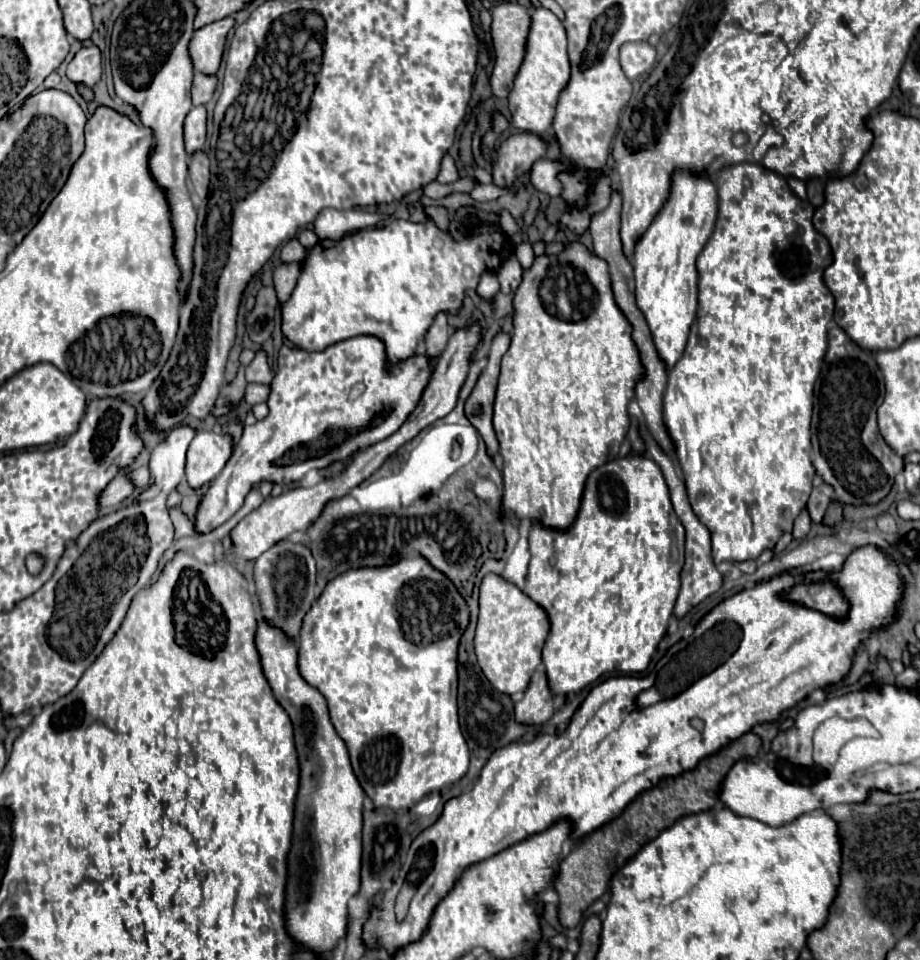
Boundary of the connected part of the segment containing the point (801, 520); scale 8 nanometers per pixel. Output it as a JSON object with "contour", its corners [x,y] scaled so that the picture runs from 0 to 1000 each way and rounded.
{"contour":[[[873,530],[873,534],[864,541],[860,557],[862,557],[862,561],[875,561],[875,557],[879,555],[879,551],[882,551],[882,541],[879,541],[877,530]]]}

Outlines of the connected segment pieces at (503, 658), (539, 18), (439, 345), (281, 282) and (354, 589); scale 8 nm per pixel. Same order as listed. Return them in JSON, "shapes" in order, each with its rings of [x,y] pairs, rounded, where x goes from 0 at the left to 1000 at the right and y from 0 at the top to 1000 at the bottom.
{"shapes":[[[[538,597],[527,599],[523,607],[523,620],[521,620],[521,649],[516,657],[516,682],[527,705],[540,720],[558,724],[573,718],[582,695],[588,691],[588,676],[595,661],[597,661],[597,643],[588,630],[584,630],[562,609],[549,605],[545,599],[538,599]]],[[[584,7],[577,14],[577,28],[571,43],[571,61],[560,80],[560,89],[553,97],[553,116],[558,120],[558,130],[577,136],[592,139],[599,134],[603,109],[610,93],[618,86],[618,61],[616,61],[616,36],[610,20],[605,20],[597,9]]],[[[477,326],[462,351],[462,370],[477,370],[482,368],[484,359],[488,353],[488,343],[486,343],[486,330],[482,326]]],[[[321,272],[321,274],[308,274],[305,278],[299,280],[297,294],[301,311],[303,311],[303,318],[308,318],[312,314],[312,309],[318,305],[325,284],[327,284],[327,274],[325,272]]],[[[458,578],[447,582],[436,582],[436,586],[427,586],[427,591],[392,591],[392,595],[377,595],[360,603],[345,628],[334,636],[329,645],[329,655],[325,661],[325,699],[329,707],[349,720],[349,724],[358,732],[360,751],[368,768],[377,774],[384,803],[410,841],[440,845],[447,843],[453,834],[458,834],[468,824],[479,824],[490,814],[499,814],[510,799],[510,780],[505,768],[501,766],[499,745],[497,745],[497,670],[510,651],[510,632],[497,611],[479,599],[473,591],[466,591],[464,582]]]]}

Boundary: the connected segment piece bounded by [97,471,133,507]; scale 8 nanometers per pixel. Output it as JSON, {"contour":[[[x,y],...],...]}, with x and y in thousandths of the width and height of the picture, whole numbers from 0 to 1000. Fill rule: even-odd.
{"contour":[[[132,491],[127,493],[121,503],[114,507],[114,511],[110,511],[108,516],[108,528],[121,528],[121,526],[132,526],[132,522],[136,518],[142,518],[145,514],[145,505],[142,501],[138,499],[138,495]]]}

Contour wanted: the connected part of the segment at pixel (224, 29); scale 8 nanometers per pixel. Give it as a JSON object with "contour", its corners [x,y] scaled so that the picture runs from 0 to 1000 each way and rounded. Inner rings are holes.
{"contour":[[[245,18],[238,22],[232,22],[218,30],[212,32],[208,47],[205,47],[205,55],[212,68],[212,74],[218,76],[236,76],[238,66],[240,66],[240,57],[245,51],[245,41],[249,30],[255,26],[253,18]]]}

